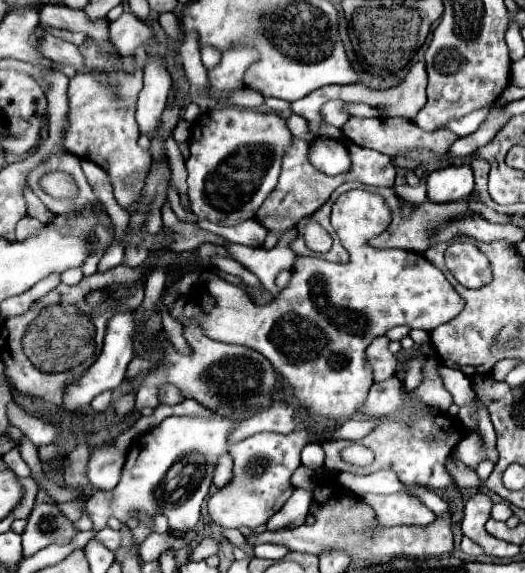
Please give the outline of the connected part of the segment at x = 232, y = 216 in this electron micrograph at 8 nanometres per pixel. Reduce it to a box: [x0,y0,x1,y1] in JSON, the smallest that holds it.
[187,107,291,225]

